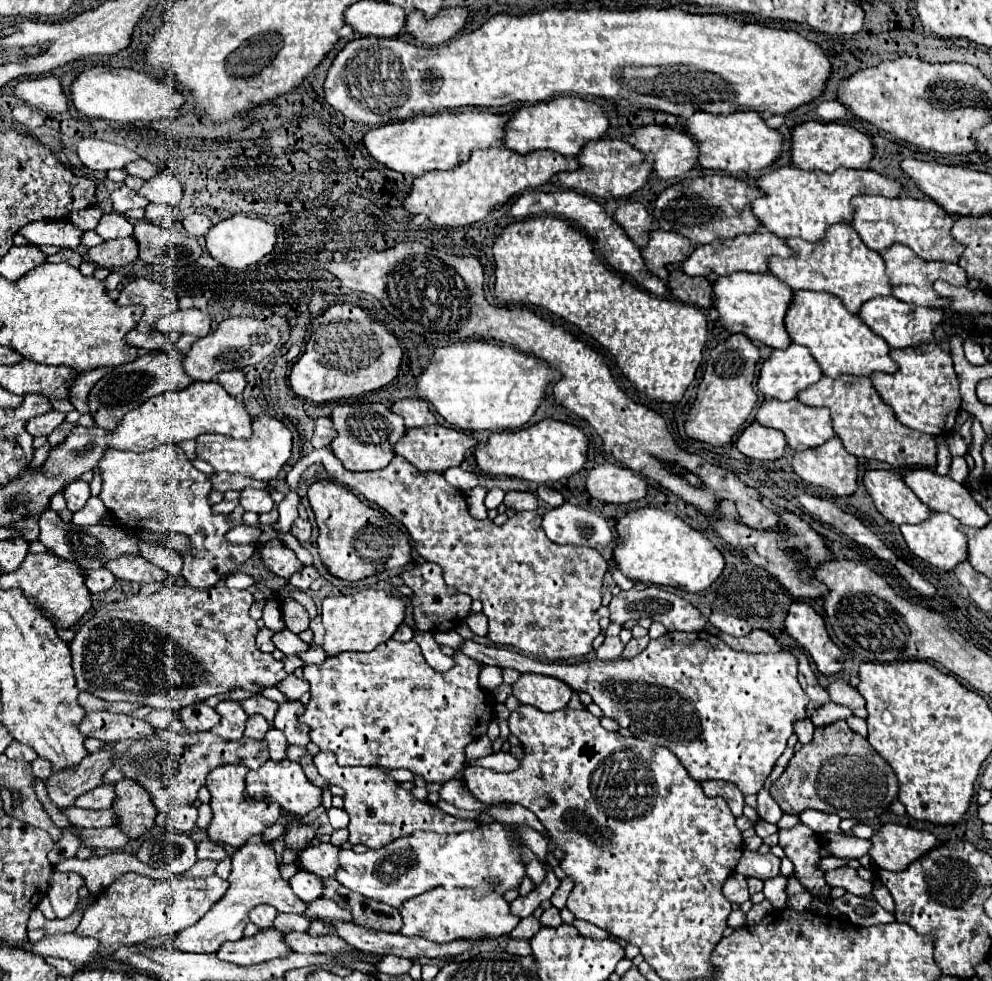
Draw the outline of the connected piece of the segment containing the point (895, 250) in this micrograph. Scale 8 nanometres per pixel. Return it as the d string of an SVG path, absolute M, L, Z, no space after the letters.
M891 245L891 249L885 249L881 253L885 267L887 267L887 277L891 285L891 295L913 305L923 305L923 307L943 307L947 305L945 299L941 299L933 291L933 283L937 279L943 279L951 285L965 285L967 283L967 273L955 265L955 263L937 263L937 261L923 261L921 257L915 257L915 253L903 245Z

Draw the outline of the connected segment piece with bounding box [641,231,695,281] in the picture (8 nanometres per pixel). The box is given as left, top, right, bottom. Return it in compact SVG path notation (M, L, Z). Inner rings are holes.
M651 231L647 247L641 249L641 257L645 261L647 271L651 271L659 279L667 281L665 265L683 261L693 249L695 249L695 245L687 237L683 237L679 233Z

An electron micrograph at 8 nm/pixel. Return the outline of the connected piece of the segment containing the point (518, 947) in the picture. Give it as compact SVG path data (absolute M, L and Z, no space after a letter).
M511 939L505 947L507 953L513 953L513 955L529 955L531 953L531 947L529 947L529 941L515 941Z

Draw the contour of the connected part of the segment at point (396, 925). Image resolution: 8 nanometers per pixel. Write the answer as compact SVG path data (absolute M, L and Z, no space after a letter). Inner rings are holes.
M323 879L323 883L327 885L327 889L323 889L323 897L335 901L343 909L349 909L353 913L353 923L365 925L367 929L375 929L375 931L395 933L401 929L399 909L351 893L351 889L339 885L339 881L335 879Z

